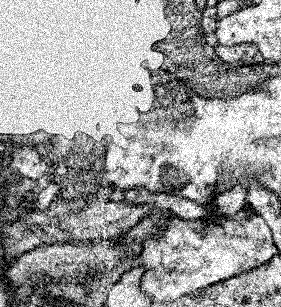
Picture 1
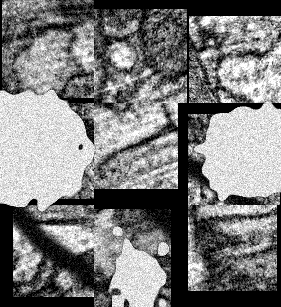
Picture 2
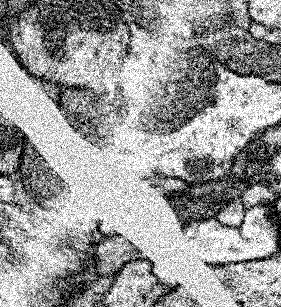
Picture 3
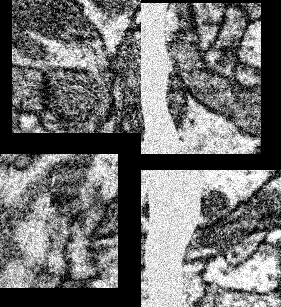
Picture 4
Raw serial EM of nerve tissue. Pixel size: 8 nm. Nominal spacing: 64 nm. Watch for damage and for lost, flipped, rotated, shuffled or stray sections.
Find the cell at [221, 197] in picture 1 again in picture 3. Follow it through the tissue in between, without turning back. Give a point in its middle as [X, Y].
[256, 194]

